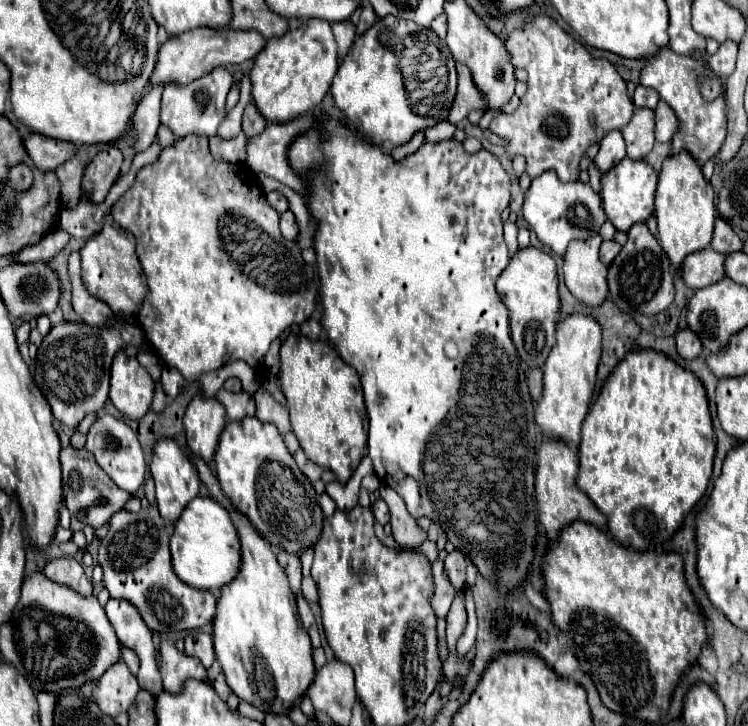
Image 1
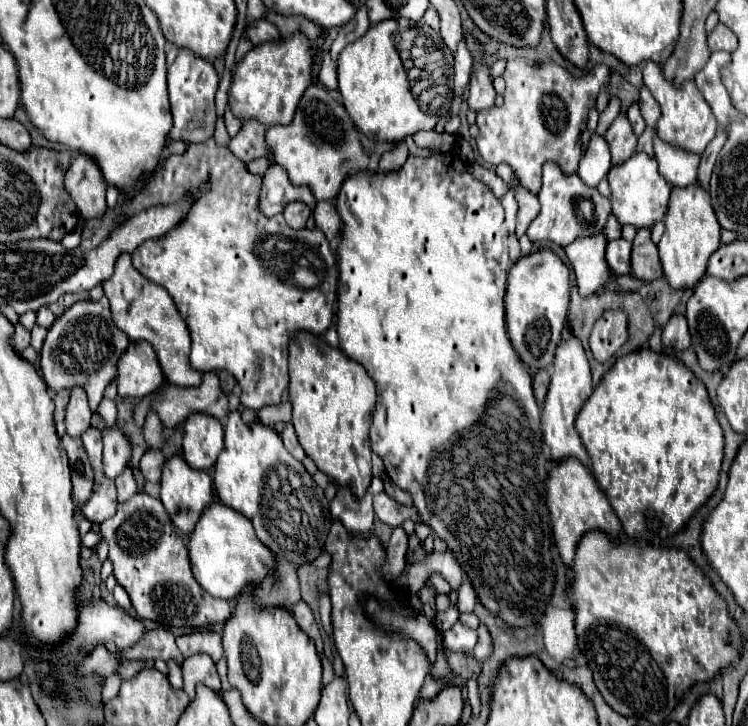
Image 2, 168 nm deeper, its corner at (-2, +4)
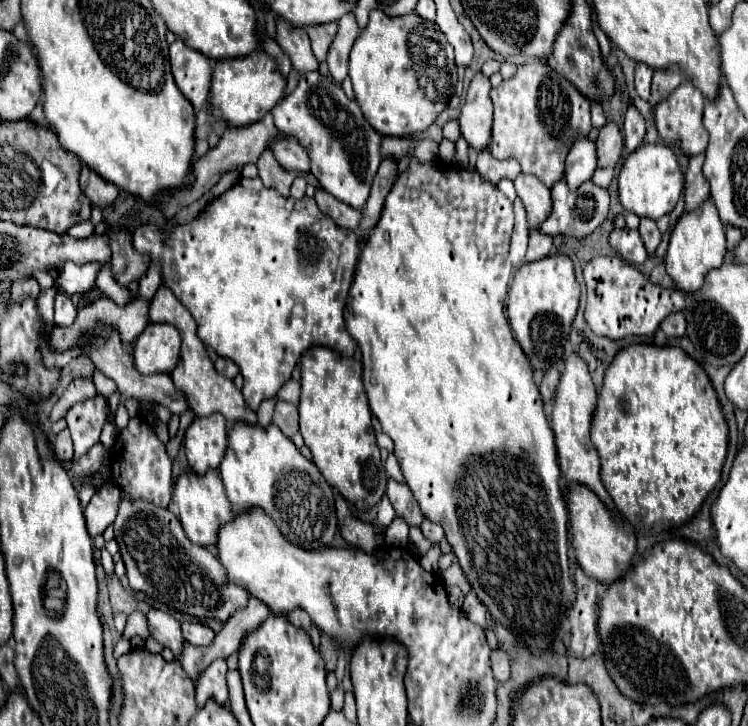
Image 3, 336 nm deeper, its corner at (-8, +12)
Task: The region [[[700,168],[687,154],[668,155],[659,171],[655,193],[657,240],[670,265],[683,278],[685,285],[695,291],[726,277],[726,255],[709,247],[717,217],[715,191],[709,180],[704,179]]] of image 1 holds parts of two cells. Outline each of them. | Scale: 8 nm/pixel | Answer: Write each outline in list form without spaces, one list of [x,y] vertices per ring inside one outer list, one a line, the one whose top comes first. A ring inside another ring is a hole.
[[[687,154],[668,155],[659,171],[655,193],[655,214],[658,220],[657,240],[676,272],[685,258],[693,252],[705,250],[711,244],[715,228],[715,191],[705,180],[701,166]]]
[[[707,247],[705,250],[688,255],[678,273],[685,285],[696,291],[726,277],[725,263],[725,254]]]

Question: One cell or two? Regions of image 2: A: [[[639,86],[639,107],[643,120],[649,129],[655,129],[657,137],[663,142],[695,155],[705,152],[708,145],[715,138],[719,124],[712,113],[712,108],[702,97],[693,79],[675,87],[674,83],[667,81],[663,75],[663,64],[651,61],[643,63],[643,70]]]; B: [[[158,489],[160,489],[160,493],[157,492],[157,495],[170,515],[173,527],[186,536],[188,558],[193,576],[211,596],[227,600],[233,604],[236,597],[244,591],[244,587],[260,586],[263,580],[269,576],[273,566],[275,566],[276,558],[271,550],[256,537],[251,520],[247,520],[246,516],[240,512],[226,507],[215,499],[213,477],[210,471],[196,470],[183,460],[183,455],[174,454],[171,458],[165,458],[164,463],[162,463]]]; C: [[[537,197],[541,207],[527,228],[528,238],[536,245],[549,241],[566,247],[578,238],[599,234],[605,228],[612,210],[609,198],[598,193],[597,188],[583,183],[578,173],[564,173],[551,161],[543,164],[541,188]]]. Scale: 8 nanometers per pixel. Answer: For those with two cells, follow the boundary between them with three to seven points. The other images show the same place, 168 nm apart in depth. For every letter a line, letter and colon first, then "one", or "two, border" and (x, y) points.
A: two, border (640, 84), (643, 84), (649, 90), (660, 109), (660, 115), (655, 128)
B: two, border (215, 499), (201, 512), (194, 527), (186, 536)
C: one

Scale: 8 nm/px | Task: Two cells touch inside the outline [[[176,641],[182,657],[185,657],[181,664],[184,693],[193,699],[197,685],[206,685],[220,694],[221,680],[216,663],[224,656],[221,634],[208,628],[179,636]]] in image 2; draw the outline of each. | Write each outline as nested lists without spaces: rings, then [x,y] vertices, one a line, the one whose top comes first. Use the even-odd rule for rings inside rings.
[[[209,628],[206,631],[195,631],[191,634],[185,634],[185,636],[179,636],[176,641],[182,657],[203,653],[217,663],[224,656],[221,634],[211,631]]]
[[[203,653],[185,657],[181,664],[184,693],[191,699],[195,697],[197,685],[206,685],[211,691],[220,694],[221,680],[216,663]]]

